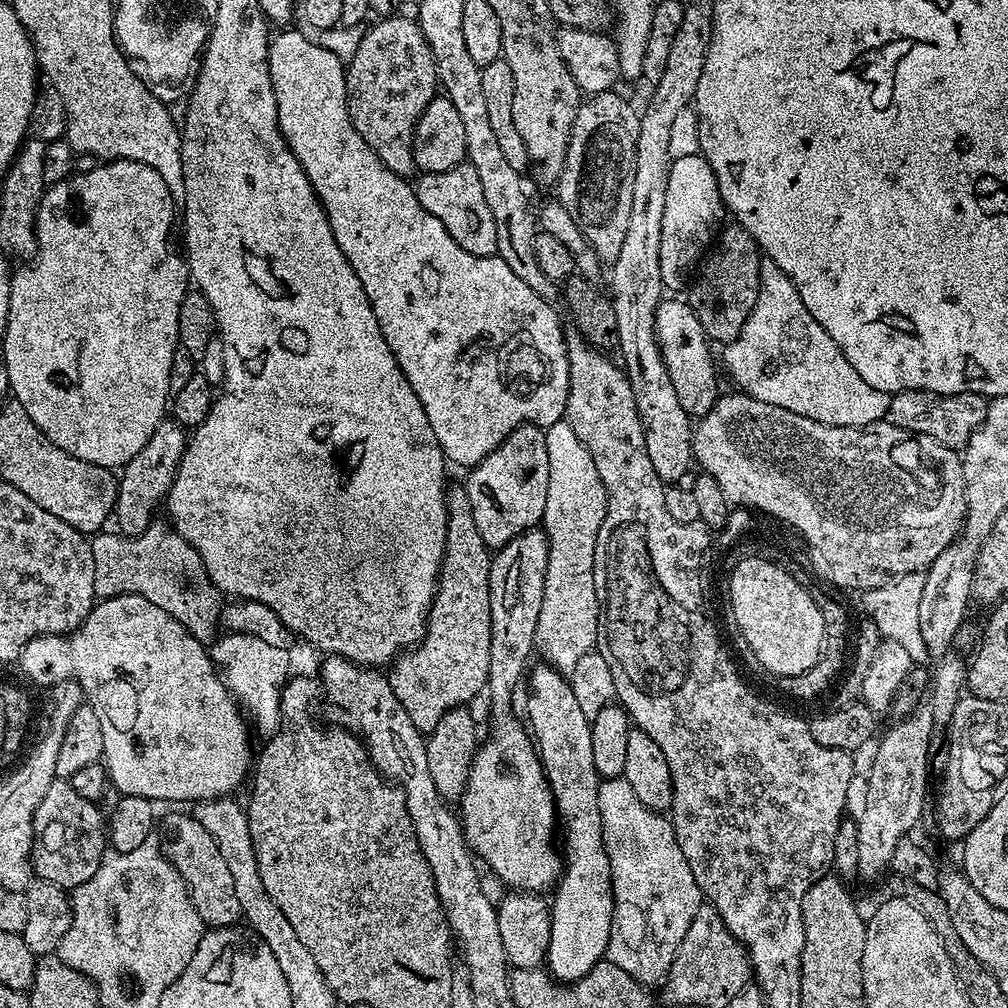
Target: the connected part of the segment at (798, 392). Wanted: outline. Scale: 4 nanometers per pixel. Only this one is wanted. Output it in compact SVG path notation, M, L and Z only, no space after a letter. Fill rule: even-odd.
M767 258L760 262L758 302L754 302L738 338L728 343L723 352L722 368L732 375L736 383L733 385L747 396L770 402L770 406L794 410L794 414L814 418L814 422L851 428L861 428L887 417L889 393L862 382L858 370L834 346L834 338L814 322L814 314L798 298L794 282Z

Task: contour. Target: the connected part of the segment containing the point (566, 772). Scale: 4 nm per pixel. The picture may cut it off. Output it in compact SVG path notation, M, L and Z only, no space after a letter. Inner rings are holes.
M551 666L543 667L534 669L532 677L526 680L532 695L526 724L552 787L552 799L556 801L556 814L562 825L562 871L554 888L556 897L550 900L552 926L546 968L557 981L571 982L605 959L614 914L612 871L604 850L602 814L598 808L602 780L594 766L592 725L574 698L569 677Z

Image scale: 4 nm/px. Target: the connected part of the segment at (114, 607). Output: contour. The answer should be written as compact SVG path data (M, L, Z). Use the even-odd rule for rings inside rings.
M126 594L125 596L109 596L93 604L90 614L82 621L80 627L71 634L62 636L39 636L29 642L20 651L18 667L29 676L36 684L55 685L62 680L73 679L84 691L84 699L92 705L92 709L98 714L98 722L102 722L102 742L104 743L104 754L102 763L108 769L110 783L118 788L121 796L141 796L153 802L159 800L218 800L227 797L240 783L245 783L250 769L254 764L254 748L248 741L249 721L242 715L242 709L236 703L231 692L224 685L223 679L212 662L212 657L206 651L201 641L189 634L186 626L178 622L178 618L170 618L166 610L154 606L154 602L146 602L138 594Z

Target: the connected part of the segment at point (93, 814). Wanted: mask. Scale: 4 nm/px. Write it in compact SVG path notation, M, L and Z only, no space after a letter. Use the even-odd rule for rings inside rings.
M57 778L38 802L38 810L34 810L31 861L35 879L74 890L94 878L94 870L98 870L105 855L106 821L98 814L96 801L81 798L67 780Z

